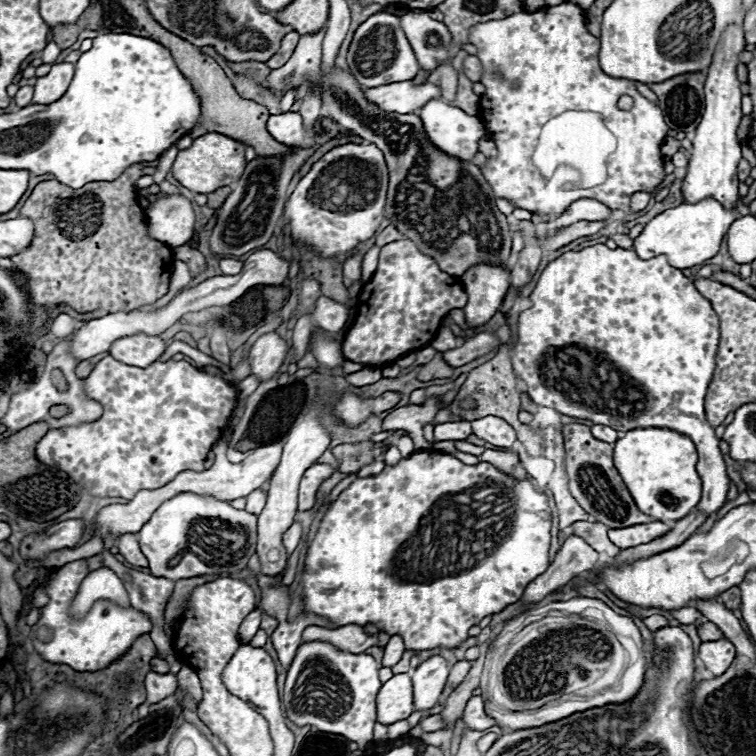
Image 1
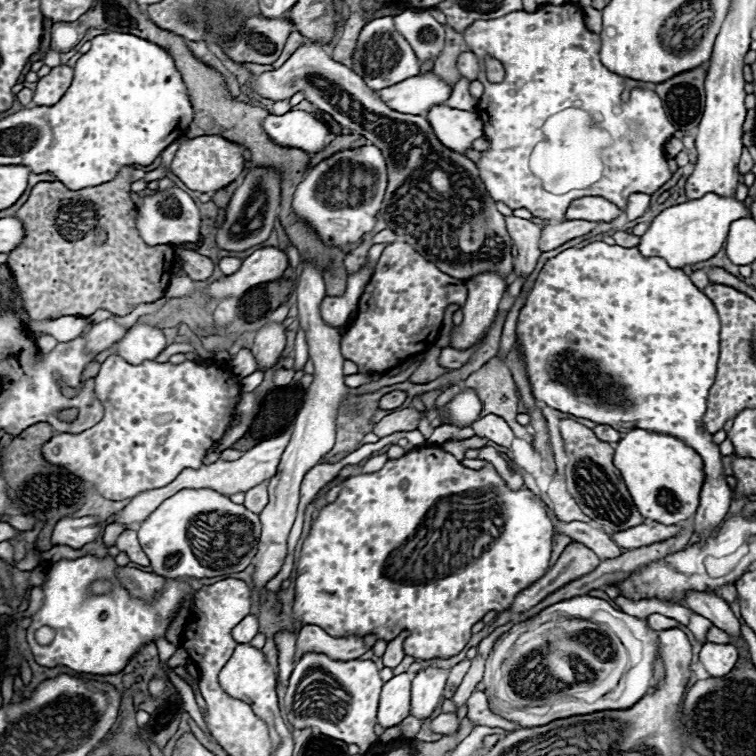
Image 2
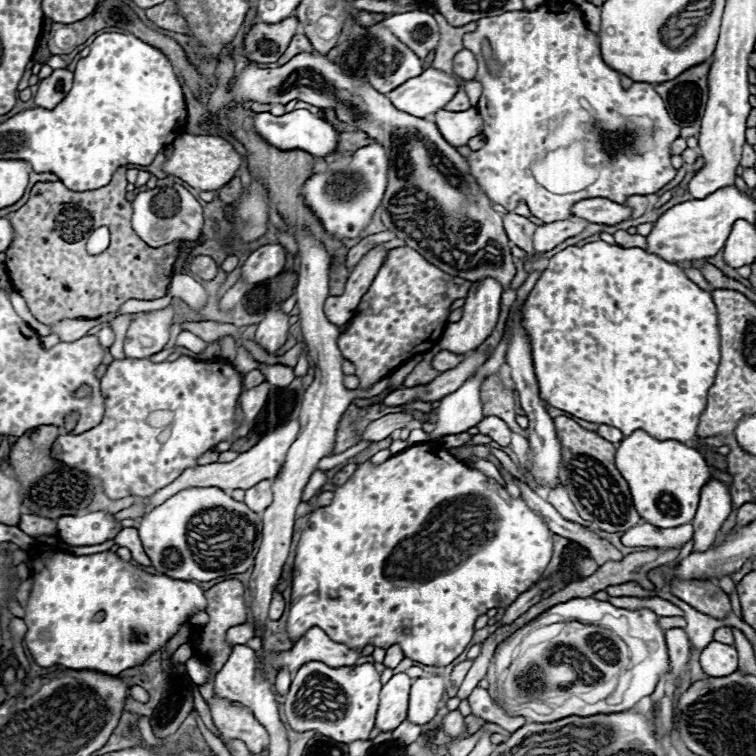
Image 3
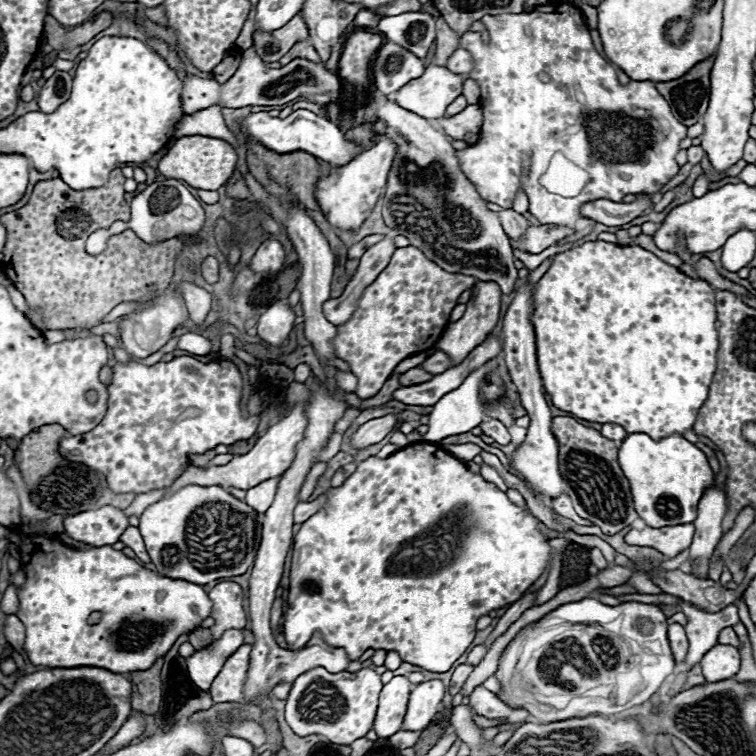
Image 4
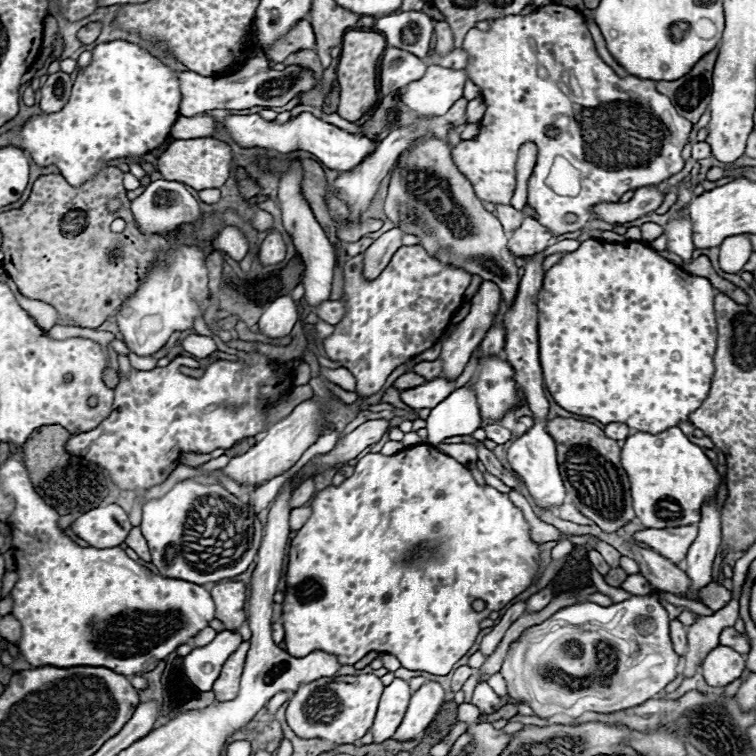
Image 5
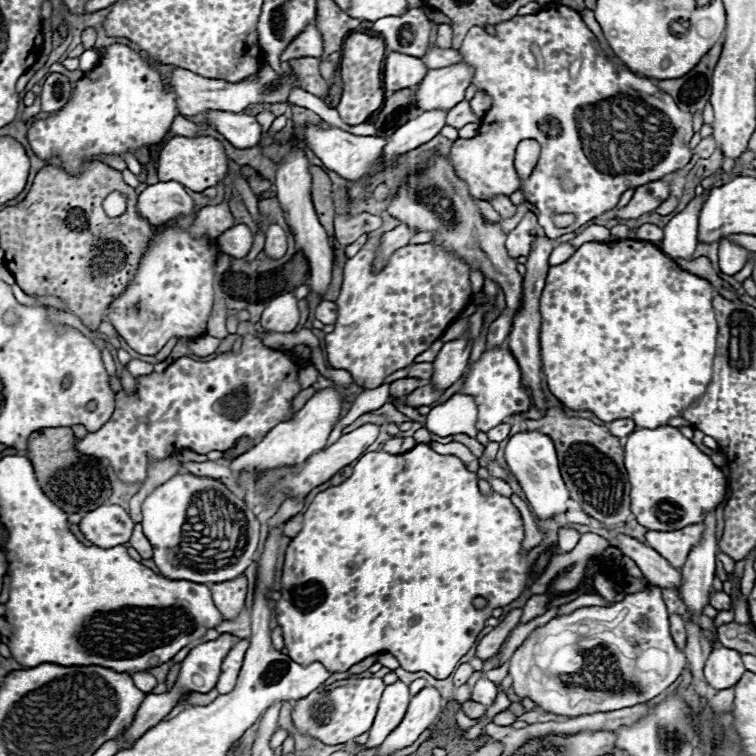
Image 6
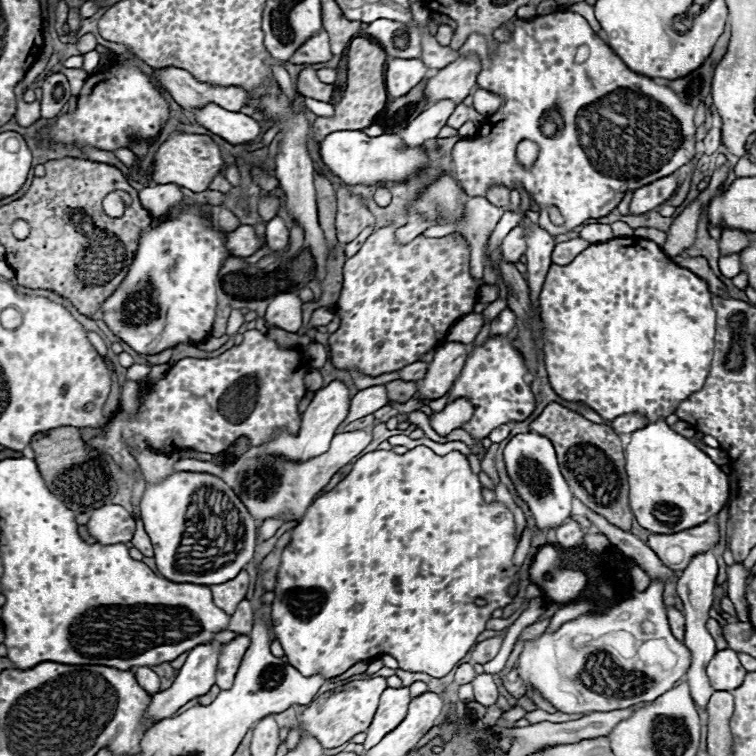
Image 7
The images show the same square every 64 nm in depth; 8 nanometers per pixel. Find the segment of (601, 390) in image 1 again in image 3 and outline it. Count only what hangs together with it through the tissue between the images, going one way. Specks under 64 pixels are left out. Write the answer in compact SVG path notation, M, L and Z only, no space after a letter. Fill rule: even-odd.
M596 240L584 246L568 246L566 250L558 252L550 258L548 268L542 272L540 280L528 294L524 302L524 314L522 314L522 326L526 328L532 344L532 358L534 358L534 370L540 386L540 396L546 404L564 410L576 418L594 422L594 424L614 424L616 428L622 428L624 436L636 430L644 430L650 436L658 440L680 440L688 446L700 446L700 438L696 436L696 426L702 410L706 408L706 396L708 388L714 384L714 374L720 362L720 334L718 334L718 314L712 300L710 290L702 290L698 284L694 284L682 268L676 264L670 264L662 260L656 254L650 254L642 248L622 248L616 244L606 244L604 240ZM710 480L700 494L700 506L694 524L694 552L706 552L712 548L724 520L732 510L728 486L718 480Z

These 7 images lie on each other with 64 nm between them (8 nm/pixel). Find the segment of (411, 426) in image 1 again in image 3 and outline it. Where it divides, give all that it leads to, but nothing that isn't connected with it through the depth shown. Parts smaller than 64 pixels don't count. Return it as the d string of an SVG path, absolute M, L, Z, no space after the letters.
M404 412L382 416L382 418L370 422L370 424L364 428L364 432L360 434L360 440L380 442L380 440L388 438L396 428L404 428L404 426L408 426L410 420L412 420L412 416L408 416L408 414L404 414Z

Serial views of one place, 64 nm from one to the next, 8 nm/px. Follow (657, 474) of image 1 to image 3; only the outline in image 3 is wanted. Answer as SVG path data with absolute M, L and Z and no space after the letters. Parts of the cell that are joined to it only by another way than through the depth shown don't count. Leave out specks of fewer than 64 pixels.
M638 430L626 436L616 452L616 466L626 478L638 514L658 528L672 528L692 522L702 486L710 480L710 468L704 456L678 440L656 440Z

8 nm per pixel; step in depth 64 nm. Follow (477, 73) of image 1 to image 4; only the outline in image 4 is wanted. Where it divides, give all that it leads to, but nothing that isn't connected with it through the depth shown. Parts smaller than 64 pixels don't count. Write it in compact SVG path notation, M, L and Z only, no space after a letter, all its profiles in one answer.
M458 48L458 50L448 58L448 64L446 64L446 68L450 68L452 72L458 72L458 74L470 72L472 66L474 66L474 62L472 62L470 52L466 52L466 50L462 50L462 48Z

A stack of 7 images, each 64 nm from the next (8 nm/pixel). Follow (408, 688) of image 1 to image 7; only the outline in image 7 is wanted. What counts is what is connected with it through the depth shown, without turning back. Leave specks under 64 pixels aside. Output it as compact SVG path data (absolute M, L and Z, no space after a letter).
M386 688L386 692L382 692L380 698L380 706L376 710L376 716L370 724L370 728L366 730L366 742L364 748L372 748L374 744L378 744L388 732L392 732L406 716L408 712L408 704L410 704L410 694L408 688Z

